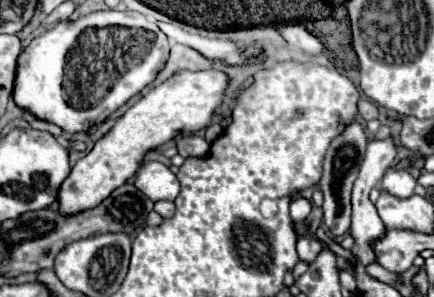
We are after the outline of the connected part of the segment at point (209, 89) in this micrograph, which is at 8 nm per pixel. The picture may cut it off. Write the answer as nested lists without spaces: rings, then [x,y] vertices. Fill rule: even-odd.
[[[179,71],[165,83],[143,95],[127,113],[117,119],[107,135],[103,135],[95,147],[81,157],[67,179],[59,187],[59,211],[63,215],[75,215],[75,211],[85,211],[97,207],[123,183],[135,177],[145,155],[159,149],[163,143],[175,139],[179,133],[195,133],[211,123],[215,107],[221,103],[225,91],[225,75],[221,71]]]

